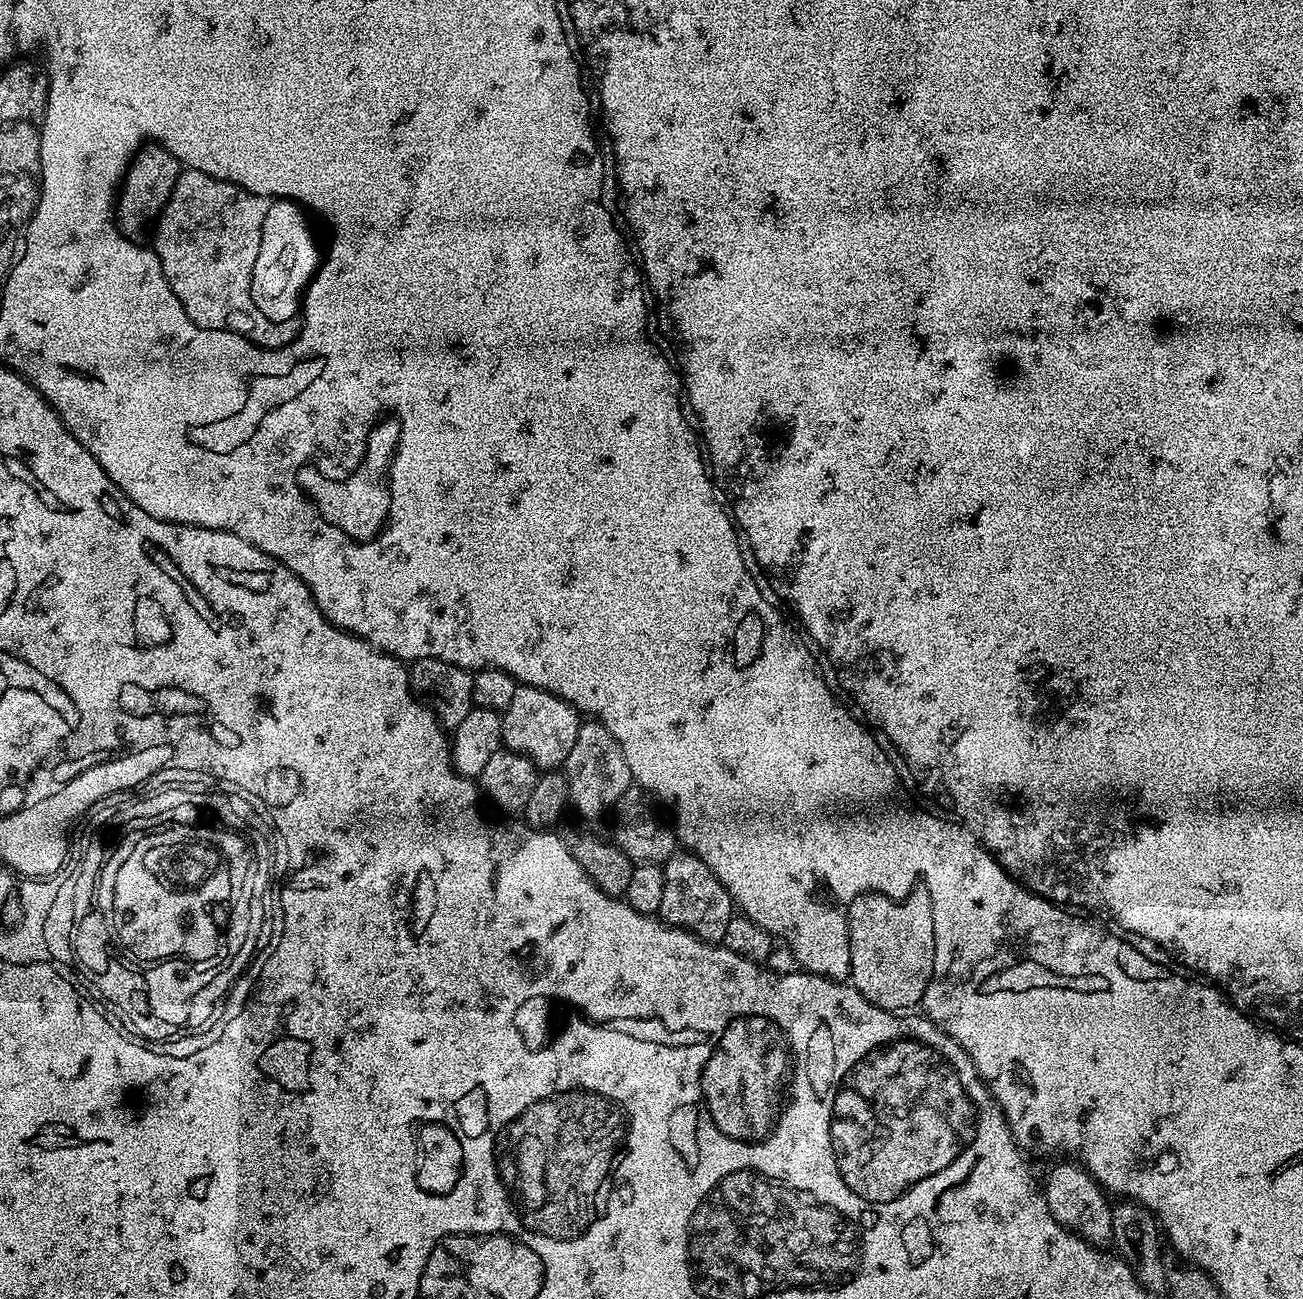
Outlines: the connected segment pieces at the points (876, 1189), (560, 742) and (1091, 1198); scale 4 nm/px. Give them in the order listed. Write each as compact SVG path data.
M896 1032L896 1036L888 1036L888 1040L880 1040L880 1044L872 1044L868 1052L860 1052L844 1072L840 1072L837 1084L833 1087L834 1099L830 1107L830 1147L834 1167L842 1174L844 1188L856 1196L856 1200L864 1200L864 1204L872 1204L872 1208L888 1208L888 1204L900 1204L900 1200L908 1200L920 1184L928 1184L928 1180L936 1180L940 1172L948 1172L952 1164L956 1164L958 1154L976 1136L980 1136L980 1100L972 1096L964 1088L964 1080L960 1080L960 1064L952 1064L948 1056L944 1056L944 1048L936 1048L936 1044L928 1044L928 1040L920 1040L920 1036L908 1036L908 1032Z
M522 684L516 687L510 706L506 706L502 713L500 739L507 751L530 758L537 769L556 770L566 762L570 749L574 746L574 738L578 738L581 723L581 713L562 698L541 688Z
M1079 1163L1056 1164L1048 1172L1048 1181L1043 1181L1044 1201L1058 1226L1073 1232L1093 1248L1103 1249L1112 1244L1112 1204L1103 1188Z

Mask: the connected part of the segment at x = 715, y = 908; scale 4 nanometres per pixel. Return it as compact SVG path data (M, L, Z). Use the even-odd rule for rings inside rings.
M677 850L662 867L664 889L659 919L674 928L685 928L686 931L693 932L700 940L723 941L726 926L734 915L734 905L726 886L722 886L718 878L714 878L714 870L710 870L710 866L702 862L702 858L687 850Z

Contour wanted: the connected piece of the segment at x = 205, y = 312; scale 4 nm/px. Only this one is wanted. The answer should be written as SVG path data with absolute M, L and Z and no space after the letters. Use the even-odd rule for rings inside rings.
M189 168L181 171L166 206L154 221L156 233L152 236L151 248L154 256L156 251L160 259L157 260L158 266L163 270L165 283L170 286L173 297L198 327L219 332L238 332L260 350L286 346L294 335L291 327L275 324L252 301L252 275L254 266L262 260L258 246L262 246L262 222L266 218L268 206L269 201L265 197L256 196L239 184L219 180L197 168Z

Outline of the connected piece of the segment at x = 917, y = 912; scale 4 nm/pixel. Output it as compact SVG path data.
M918 878L909 885L906 894L883 893L873 888L859 892L848 907L848 937L850 966L848 974L852 987L858 989L876 1008L897 1014L907 1013L923 1001L926 986L934 974L934 914L926 880Z

